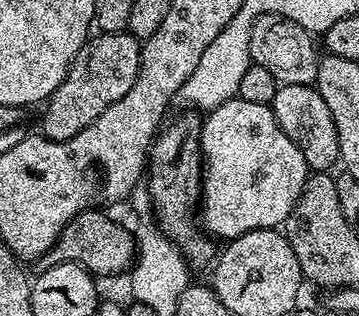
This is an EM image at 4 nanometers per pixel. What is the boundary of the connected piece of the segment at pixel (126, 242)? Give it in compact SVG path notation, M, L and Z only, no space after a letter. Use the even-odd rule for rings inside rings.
M106 211L78 212L67 223L65 230L61 230L57 242L53 242L53 246L49 250L45 250L45 254L41 254L41 258L37 258L33 262L34 271L40 273L53 266L79 264L99 278L102 276L119 276L123 271L124 275L134 265L137 240L133 232L130 232L125 225L110 220L103 212Z

